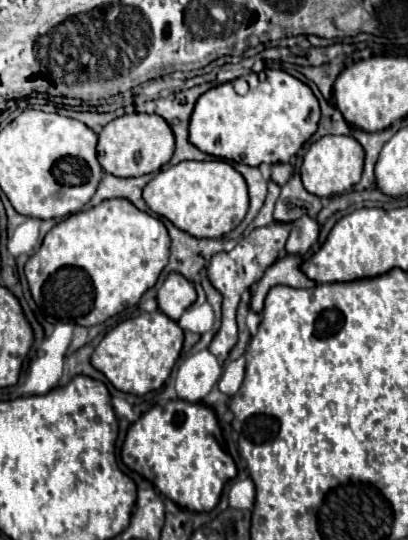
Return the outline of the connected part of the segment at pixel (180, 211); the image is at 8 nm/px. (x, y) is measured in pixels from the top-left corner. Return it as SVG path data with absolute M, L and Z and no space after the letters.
M183 161L179 165L165 169L165 171L159 171L145 185L143 199L153 213L169 219L177 229L183 229L191 237L199 237L199 239L219 239L219 237L227 235L229 231L233 231L243 221L243 217L249 209L247 185L245 185L241 173L237 173L225 161Z

